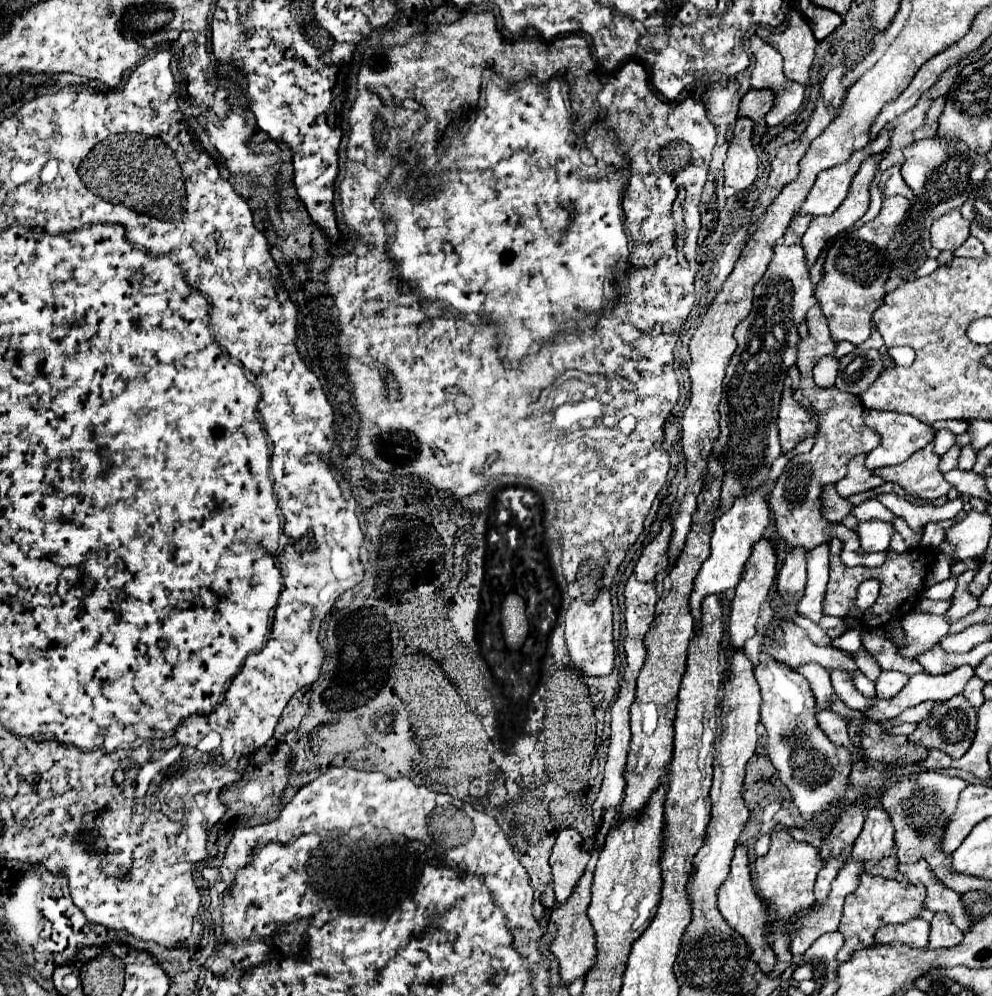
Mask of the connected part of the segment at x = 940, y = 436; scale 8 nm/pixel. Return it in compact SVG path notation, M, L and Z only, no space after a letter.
M941 430L933 436L933 452L937 456L945 454L955 444L955 434L949 434L949 430Z

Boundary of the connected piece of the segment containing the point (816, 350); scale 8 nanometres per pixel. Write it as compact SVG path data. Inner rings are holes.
M813 306L807 312L805 320L807 320L809 334L805 338L801 338L799 350L797 350L797 366L801 372L799 388L801 388L803 396L809 400L809 404L813 406L813 410L817 414L819 428L817 428L813 450L807 454L799 454L795 458L791 458L789 464L785 466L783 474L779 476L775 488L769 496L769 508L775 516L777 540L781 544L785 544L787 550L803 548L805 552L811 552L813 548L821 546L829 538L837 537L844 545L840 555L842 562L846 566L857 566L862 564L861 558L877 557L877 555L871 553L871 556L861 556L856 553L860 547L859 536L853 530L839 526L839 524L833 524L821 516L821 492L827 484L837 484L841 478L845 478L847 462L857 454L871 452L879 444L879 438L867 426L863 426L863 418L861 418L863 406L861 406L861 400L857 396L845 394L837 388L823 390L823 388L817 388L813 384L811 368L815 366L815 362L819 362L819 358L833 354L835 344L829 338L829 328L825 326L825 316L821 314L819 306Z

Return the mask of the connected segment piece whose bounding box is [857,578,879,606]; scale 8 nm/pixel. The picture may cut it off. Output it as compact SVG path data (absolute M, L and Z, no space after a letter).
M871 578L871 580L861 582L859 588L857 588L857 594L869 594L869 598L871 598L869 602L871 602L871 606L873 606L875 600L877 600L877 596L879 596L879 580Z

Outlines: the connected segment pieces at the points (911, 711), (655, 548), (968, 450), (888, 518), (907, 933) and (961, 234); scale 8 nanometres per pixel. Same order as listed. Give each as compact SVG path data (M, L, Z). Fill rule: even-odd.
M923 702L923 704L917 704L913 708L907 708L903 710L899 716L895 716L891 720L891 726L897 726L897 724L903 724L903 722L921 722L925 716L929 716L931 708L937 706L939 702Z
M665 522L659 536L643 550L639 562L637 562L637 568L635 568L635 574L637 574L637 580L641 582L655 582L655 576L659 572L665 572L667 566L669 566L669 560L667 560L667 544L669 544L669 536L671 536L671 524Z
M963 446L961 448L961 454L959 454L959 464L957 468L959 470L971 470L975 464L975 450L971 446Z
M867 500L865 504L855 506L853 514L859 520L881 520L881 522L893 522L895 520L895 514L889 508L881 506L881 502L877 502L877 500Z
M913 918L901 924L893 924L893 926L883 926L881 930L877 930L877 938L875 944L907 944L911 948L925 948L929 942L929 922L925 918Z
M951 210L943 214L931 226L931 244L937 250L955 250L969 236L969 220L961 216L959 210Z

